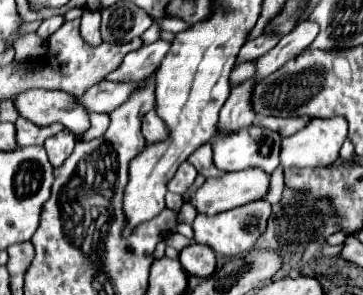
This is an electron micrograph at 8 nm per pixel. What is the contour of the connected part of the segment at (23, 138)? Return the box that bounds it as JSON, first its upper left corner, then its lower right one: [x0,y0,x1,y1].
[16,117,64,147]

